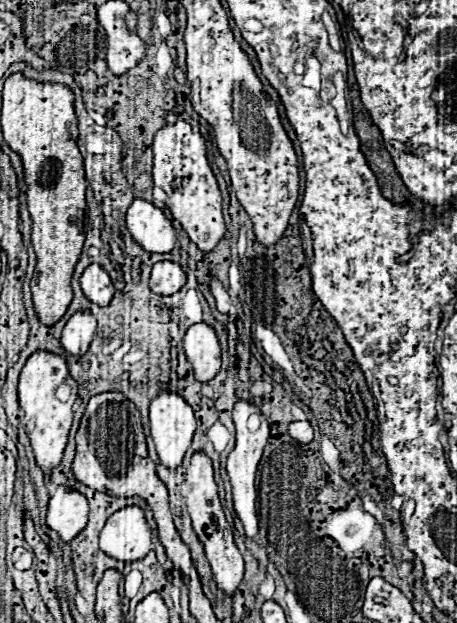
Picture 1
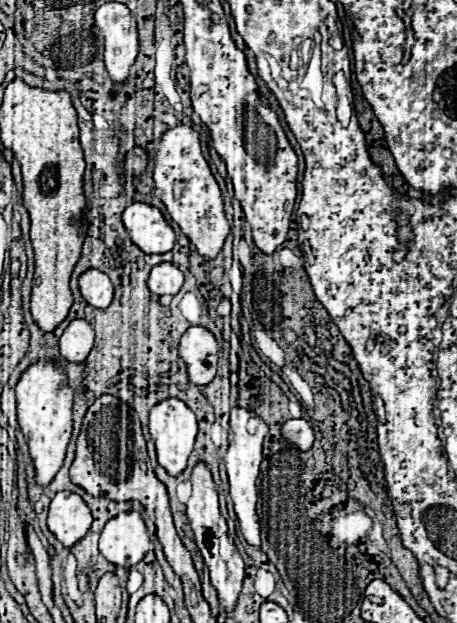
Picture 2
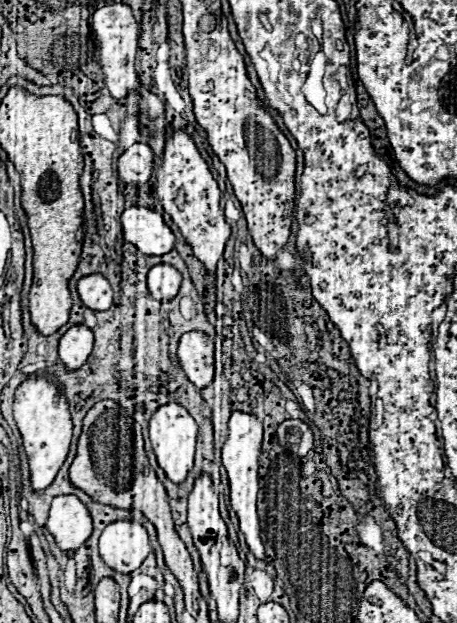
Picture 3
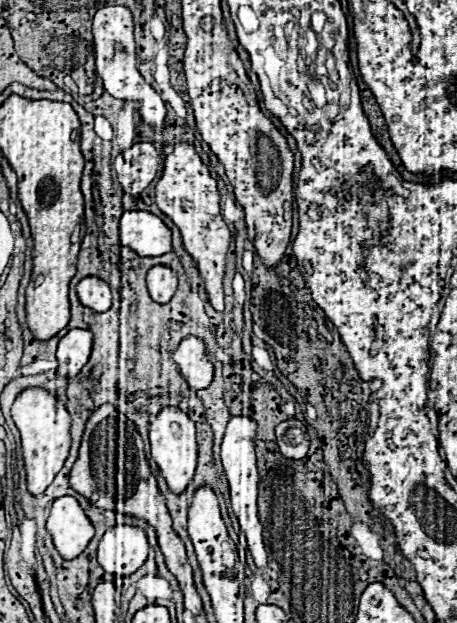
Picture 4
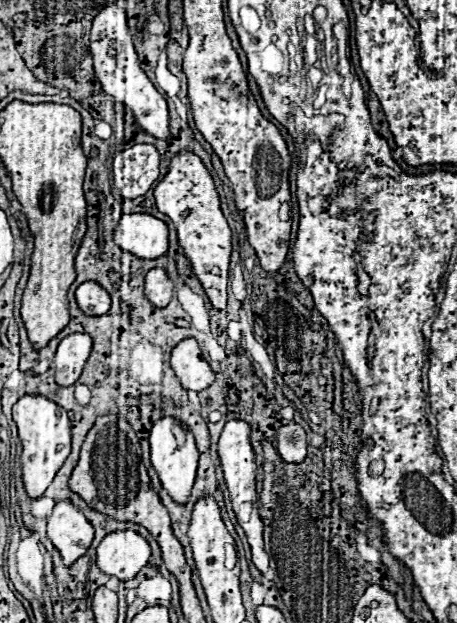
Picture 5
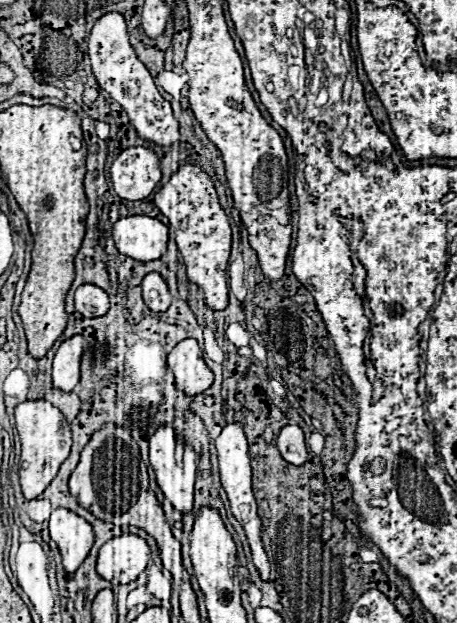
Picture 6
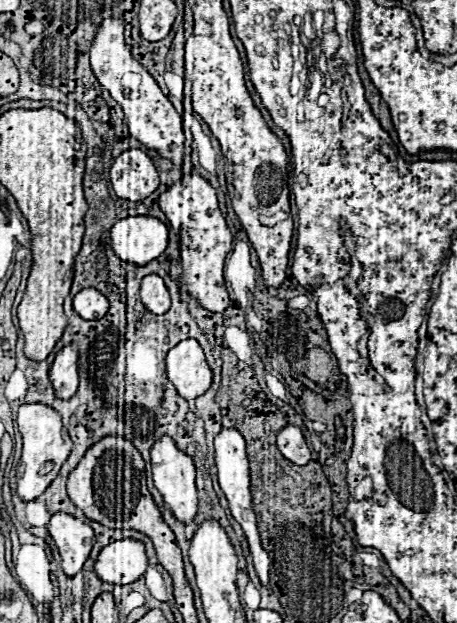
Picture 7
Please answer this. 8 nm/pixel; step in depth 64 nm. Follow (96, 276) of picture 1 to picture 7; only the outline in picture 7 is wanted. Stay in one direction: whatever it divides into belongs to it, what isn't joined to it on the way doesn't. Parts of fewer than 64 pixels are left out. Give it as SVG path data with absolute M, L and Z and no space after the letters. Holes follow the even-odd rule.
M84 288L74 296L74 310L84 320L100 320L108 312L108 300L96 288Z

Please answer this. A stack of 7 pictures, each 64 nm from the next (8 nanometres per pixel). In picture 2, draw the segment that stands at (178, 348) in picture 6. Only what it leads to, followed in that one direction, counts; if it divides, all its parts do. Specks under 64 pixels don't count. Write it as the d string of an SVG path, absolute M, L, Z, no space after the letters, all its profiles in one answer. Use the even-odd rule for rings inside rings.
M188 328L180 340L180 356L186 362L190 380L194 384L206 386L214 380L218 368L218 344L208 328Z

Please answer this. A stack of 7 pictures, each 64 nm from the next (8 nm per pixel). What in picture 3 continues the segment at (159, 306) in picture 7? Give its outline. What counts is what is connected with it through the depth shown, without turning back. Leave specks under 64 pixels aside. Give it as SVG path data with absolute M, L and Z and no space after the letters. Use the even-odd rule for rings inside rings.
M158 264L148 272L148 290L156 300L174 298L180 290L182 274L170 264Z

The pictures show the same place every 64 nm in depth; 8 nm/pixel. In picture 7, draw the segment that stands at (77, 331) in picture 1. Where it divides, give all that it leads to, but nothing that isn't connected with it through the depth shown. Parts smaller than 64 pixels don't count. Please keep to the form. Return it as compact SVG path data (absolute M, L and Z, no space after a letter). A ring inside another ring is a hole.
M64 346L50 366L50 380L58 398L72 398L78 390L78 346Z

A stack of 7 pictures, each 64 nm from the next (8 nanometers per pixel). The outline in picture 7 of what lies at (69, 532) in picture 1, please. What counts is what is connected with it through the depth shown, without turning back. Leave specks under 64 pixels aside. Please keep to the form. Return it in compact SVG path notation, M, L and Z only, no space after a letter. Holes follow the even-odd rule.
M56 512L48 522L48 532L58 546L64 572L68 576L78 574L96 542L94 530L66 512Z

